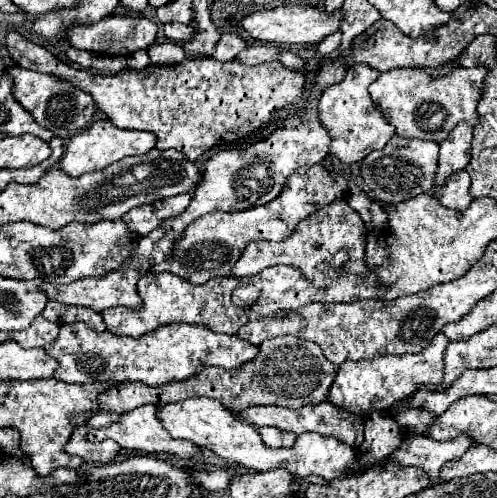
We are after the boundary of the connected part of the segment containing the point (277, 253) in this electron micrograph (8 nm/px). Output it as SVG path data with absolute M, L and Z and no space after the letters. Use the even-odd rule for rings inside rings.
M334 199L332 203L324 205L322 209L314 211L310 217L306 217L304 221L300 221L300 225L296 225L294 233L290 237L286 237L280 243L270 243L270 241L252 241L246 245L246 249L242 251L238 263L232 267L232 275L234 277L246 277L246 275L256 275L266 267L272 267L276 263L284 263L284 265L294 265L298 267L304 277L312 279L316 275L316 269L328 261L336 251L344 249L350 257L348 265L344 265L344 271L350 273L364 273L364 249L366 249L366 237L364 237L366 229L364 229L364 221L360 219L360 215L348 205L346 199Z

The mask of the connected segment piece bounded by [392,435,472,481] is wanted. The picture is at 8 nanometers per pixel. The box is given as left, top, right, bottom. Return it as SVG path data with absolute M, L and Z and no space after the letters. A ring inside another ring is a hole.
M416 435L416 437L406 437L402 445L392 453L392 459L400 465L412 465L420 467L428 473L432 481L438 479L438 471L446 461L452 461L464 451L472 447L472 441L468 437L460 437L456 441L432 441L428 437Z

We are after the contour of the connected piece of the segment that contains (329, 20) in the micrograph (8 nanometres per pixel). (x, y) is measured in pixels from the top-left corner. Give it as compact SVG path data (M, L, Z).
M280 5L274 9L260 9L250 13L240 21L240 27L250 33L252 39L264 43L320 43L324 37L340 29L342 13L336 11L334 15L322 13L314 7L304 5Z

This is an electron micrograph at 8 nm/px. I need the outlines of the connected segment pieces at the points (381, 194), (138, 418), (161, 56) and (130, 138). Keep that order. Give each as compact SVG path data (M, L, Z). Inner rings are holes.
M394 135L386 149L370 153L360 163L360 173L364 183L372 191L372 195L382 203L400 203L408 201L420 193L432 191L436 183L436 169L438 169L438 145L434 141L424 139L402 139Z
M144 405L144 407L138 407L134 411L128 411L126 415L120 415L120 419L114 421L112 425L108 425L108 427L90 429L86 437L88 437L88 441L94 441L94 443L100 443L104 439L112 439L120 447L124 447L124 449L142 451L142 453L172 453L172 455L176 455L180 459L190 459L190 457L200 453L200 449L196 445L192 445L190 441L184 441L184 439L174 439L160 425L160 421L158 421L158 407L156 405Z
M166 41L166 43L154 43L148 49L150 61L154 65L172 65L172 63L180 63L184 59L184 51L180 45Z
M100 119L100 121L94 121L92 125L88 125L86 129L82 129L80 133L76 133L68 141L66 155L60 159L60 169L70 177L80 177L86 171L104 169L128 155L148 153L154 147L154 141L156 141L156 137L148 131L126 131L126 129L114 127L112 121L108 121L108 119Z

